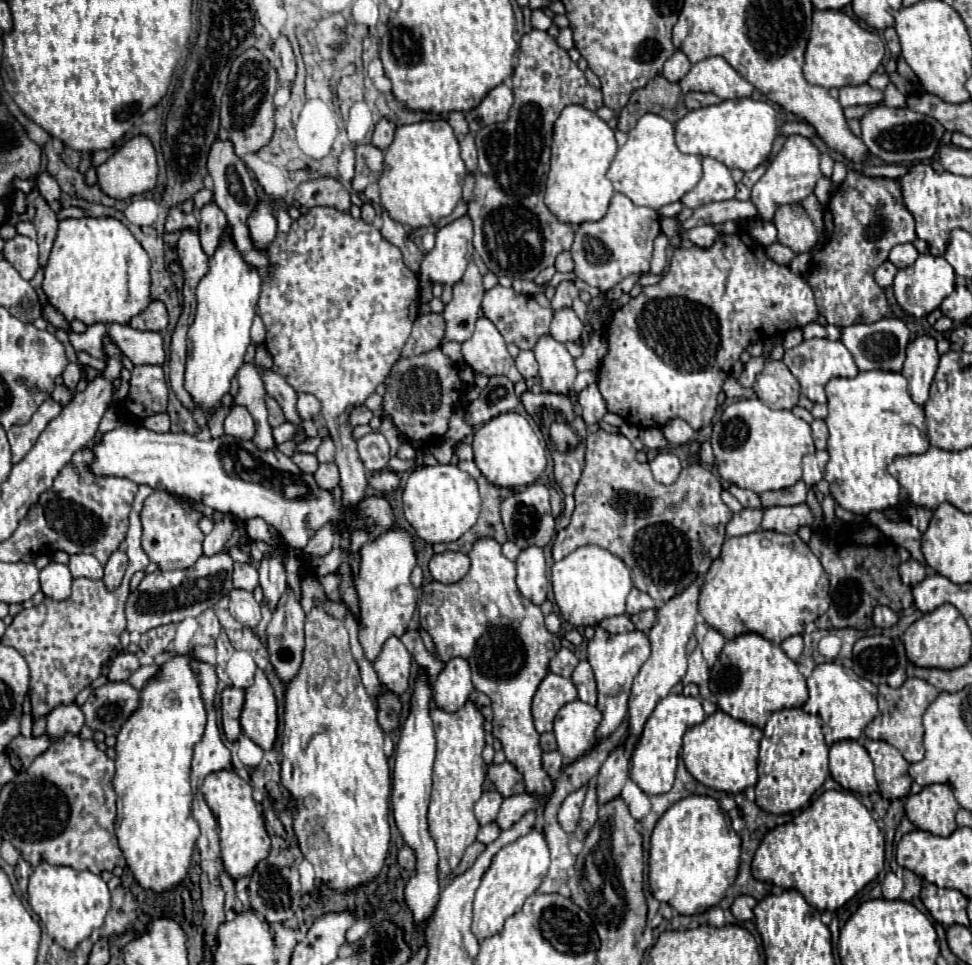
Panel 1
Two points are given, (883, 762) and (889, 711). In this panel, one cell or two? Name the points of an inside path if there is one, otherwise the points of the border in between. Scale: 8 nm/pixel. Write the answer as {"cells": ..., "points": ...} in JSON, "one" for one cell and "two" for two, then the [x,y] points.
{"cells":"two","points":[[864,738],[890,743],[890,745],[893,745],[902,753],[904,759],[909,764]]}

